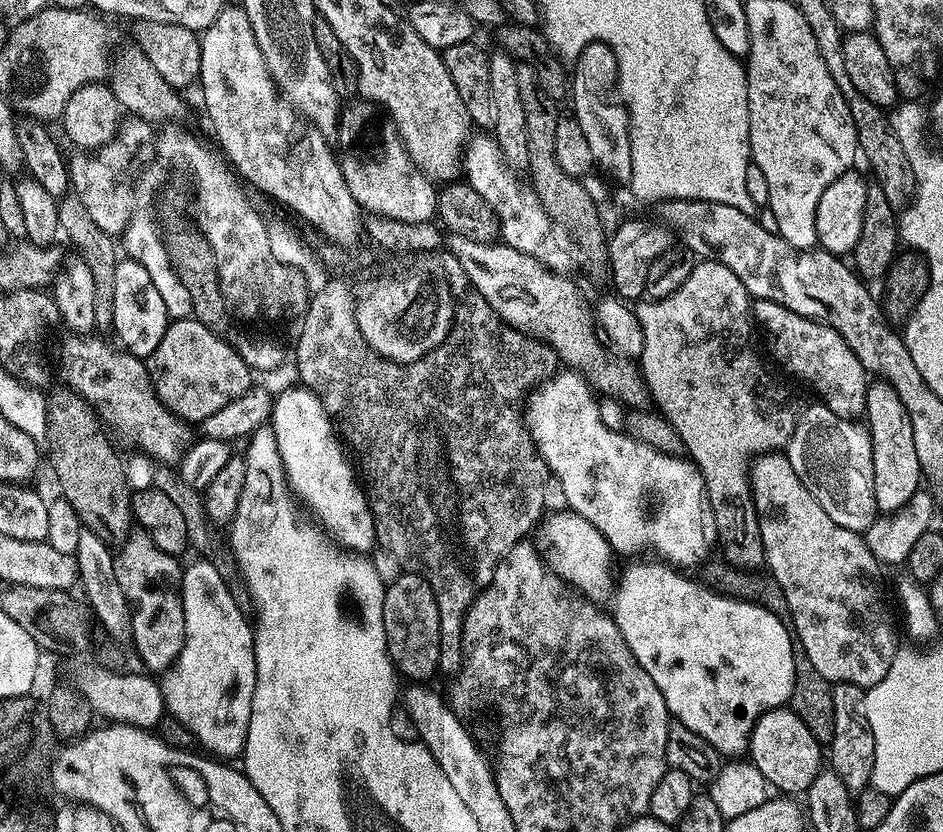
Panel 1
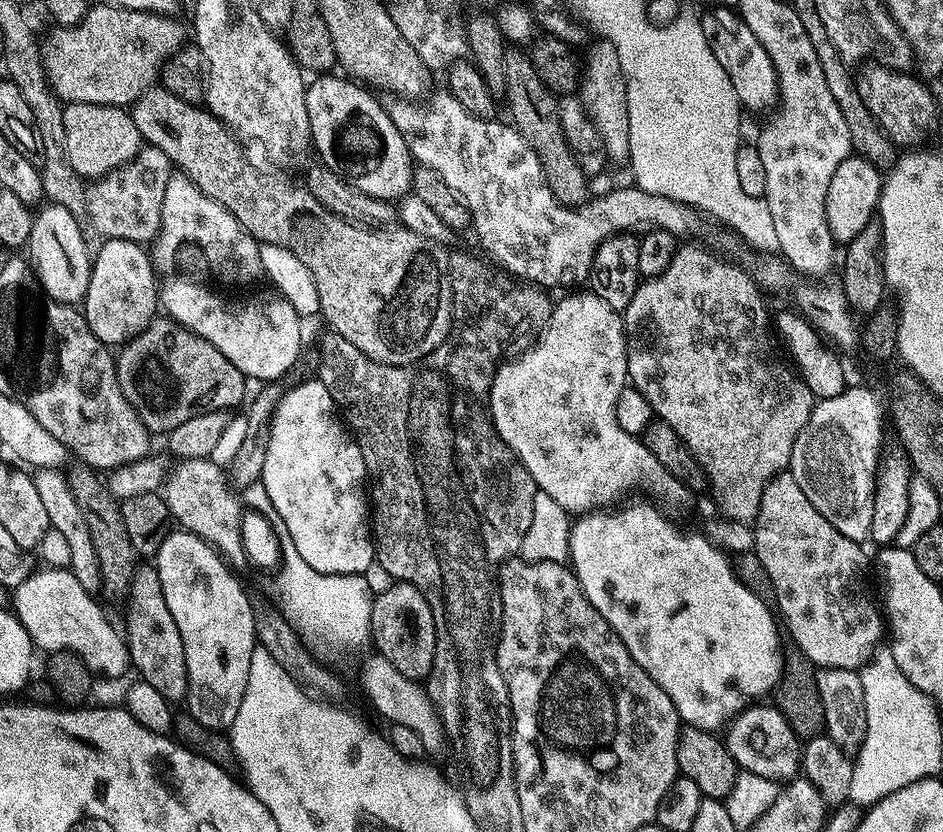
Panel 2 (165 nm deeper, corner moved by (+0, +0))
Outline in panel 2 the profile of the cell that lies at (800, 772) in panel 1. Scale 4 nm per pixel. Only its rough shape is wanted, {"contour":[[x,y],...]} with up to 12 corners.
{"contour":[[775,706],[727,725],[737,769],[787,782],[802,744]]}

